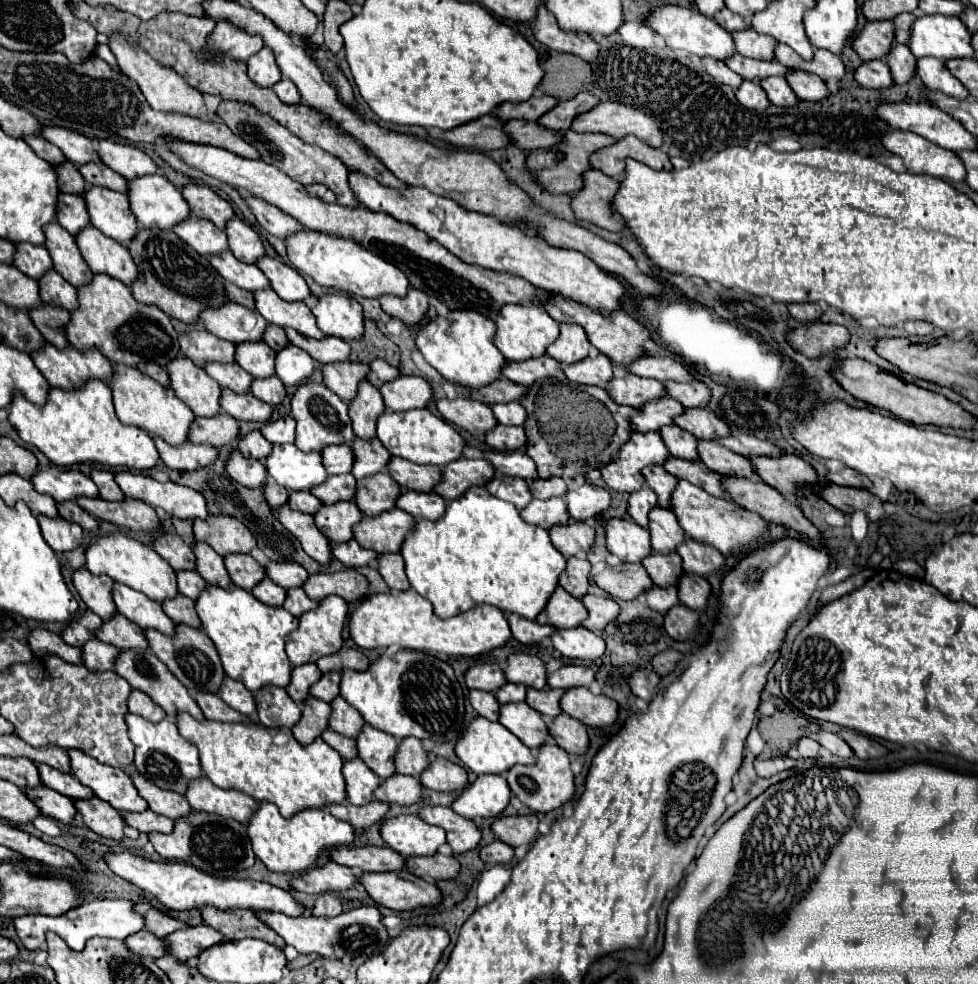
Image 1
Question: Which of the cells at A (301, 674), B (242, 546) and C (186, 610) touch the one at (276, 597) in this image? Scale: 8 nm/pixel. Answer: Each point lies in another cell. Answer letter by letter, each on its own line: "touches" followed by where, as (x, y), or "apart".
A: apart
B: apart
C: apart

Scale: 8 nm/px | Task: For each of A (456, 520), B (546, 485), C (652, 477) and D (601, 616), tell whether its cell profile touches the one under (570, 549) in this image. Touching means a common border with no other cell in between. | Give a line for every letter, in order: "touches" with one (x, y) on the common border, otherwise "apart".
A: touches (554, 546)
B: apart
C: apart
D: apart

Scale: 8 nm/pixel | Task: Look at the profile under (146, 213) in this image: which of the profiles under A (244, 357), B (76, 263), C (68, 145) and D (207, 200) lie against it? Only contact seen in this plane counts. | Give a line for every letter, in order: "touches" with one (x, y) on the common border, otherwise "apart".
A: apart
B: apart
C: apart
D: touches (185, 201)

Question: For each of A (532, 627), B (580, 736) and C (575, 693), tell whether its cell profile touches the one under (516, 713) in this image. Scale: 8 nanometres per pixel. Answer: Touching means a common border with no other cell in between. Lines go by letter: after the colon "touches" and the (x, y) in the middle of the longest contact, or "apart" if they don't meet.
A: apart
B: touches (547, 729)
C: apart

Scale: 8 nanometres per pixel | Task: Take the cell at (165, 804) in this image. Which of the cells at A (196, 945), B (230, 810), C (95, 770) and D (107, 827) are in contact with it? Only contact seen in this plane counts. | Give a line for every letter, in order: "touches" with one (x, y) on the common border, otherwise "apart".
A: apart
B: touches (186, 802)
C: touches (138, 792)
D: apart

